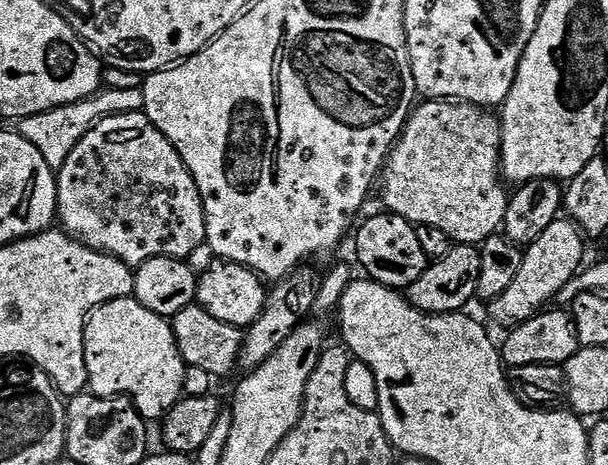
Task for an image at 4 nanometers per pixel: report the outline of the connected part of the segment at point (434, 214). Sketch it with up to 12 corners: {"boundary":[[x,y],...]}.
{"boundary":[[422,100],[389,152],[388,212],[479,247],[504,226],[501,122]]}

